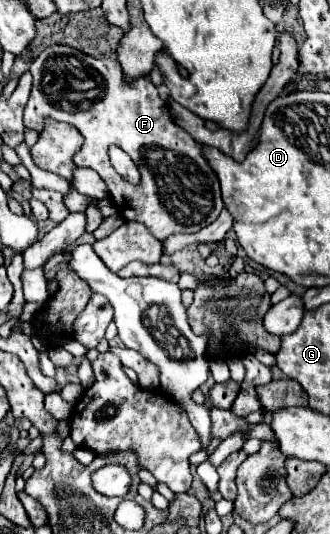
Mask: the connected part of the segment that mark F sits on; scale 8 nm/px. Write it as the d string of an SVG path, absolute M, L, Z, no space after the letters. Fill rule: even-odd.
M68 45L46 47L36 59L32 59L30 73L34 81L30 99L24 107L24 125L34 131L42 131L46 117L54 117L56 121L74 125L84 137L84 145L80 153L74 155L74 163L78 167L90 167L98 171L98 175L108 183L112 195L110 199L114 201L116 209L122 213L124 219L144 223L152 231L152 235L160 241L164 241L174 233L196 233L198 229L216 221L216 217L224 209L216 173L202 157L200 145L180 125L174 123L168 105L158 97L158 91L148 77L128 85L122 81L122 71L116 59L96 59ZM110 145L118 145L132 157L142 175L138 185L130 185L116 175L108 159Z

